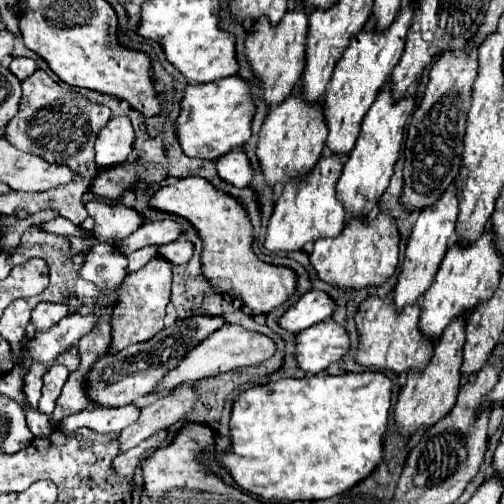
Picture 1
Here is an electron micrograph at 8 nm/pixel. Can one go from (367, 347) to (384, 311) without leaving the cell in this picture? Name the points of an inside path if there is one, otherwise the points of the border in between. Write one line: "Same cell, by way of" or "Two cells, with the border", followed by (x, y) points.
Same cell, by way of (373, 329)

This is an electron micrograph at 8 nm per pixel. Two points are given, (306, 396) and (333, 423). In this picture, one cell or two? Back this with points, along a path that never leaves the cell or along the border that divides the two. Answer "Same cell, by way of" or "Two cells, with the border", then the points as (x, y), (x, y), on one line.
Same cell, by way of (328, 402)

